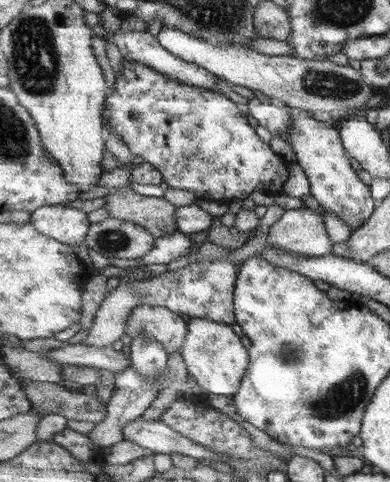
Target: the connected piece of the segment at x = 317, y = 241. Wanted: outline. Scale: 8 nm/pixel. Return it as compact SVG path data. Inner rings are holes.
M307 206L287 209L280 219L269 227L267 242L277 248L306 257L332 254L335 244L326 229L324 216Z

